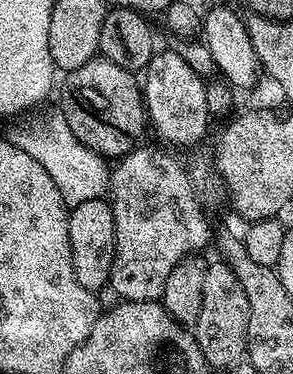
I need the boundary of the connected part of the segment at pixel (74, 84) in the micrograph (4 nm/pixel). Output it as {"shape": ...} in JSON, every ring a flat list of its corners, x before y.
{"shape":[[94,58,79,66,79,70,64,77,59,111,65,116,71,134,91,150,106,158,128,156,147,132,147,113,143,103,143,88,138,77,123,66,104,58]]}

